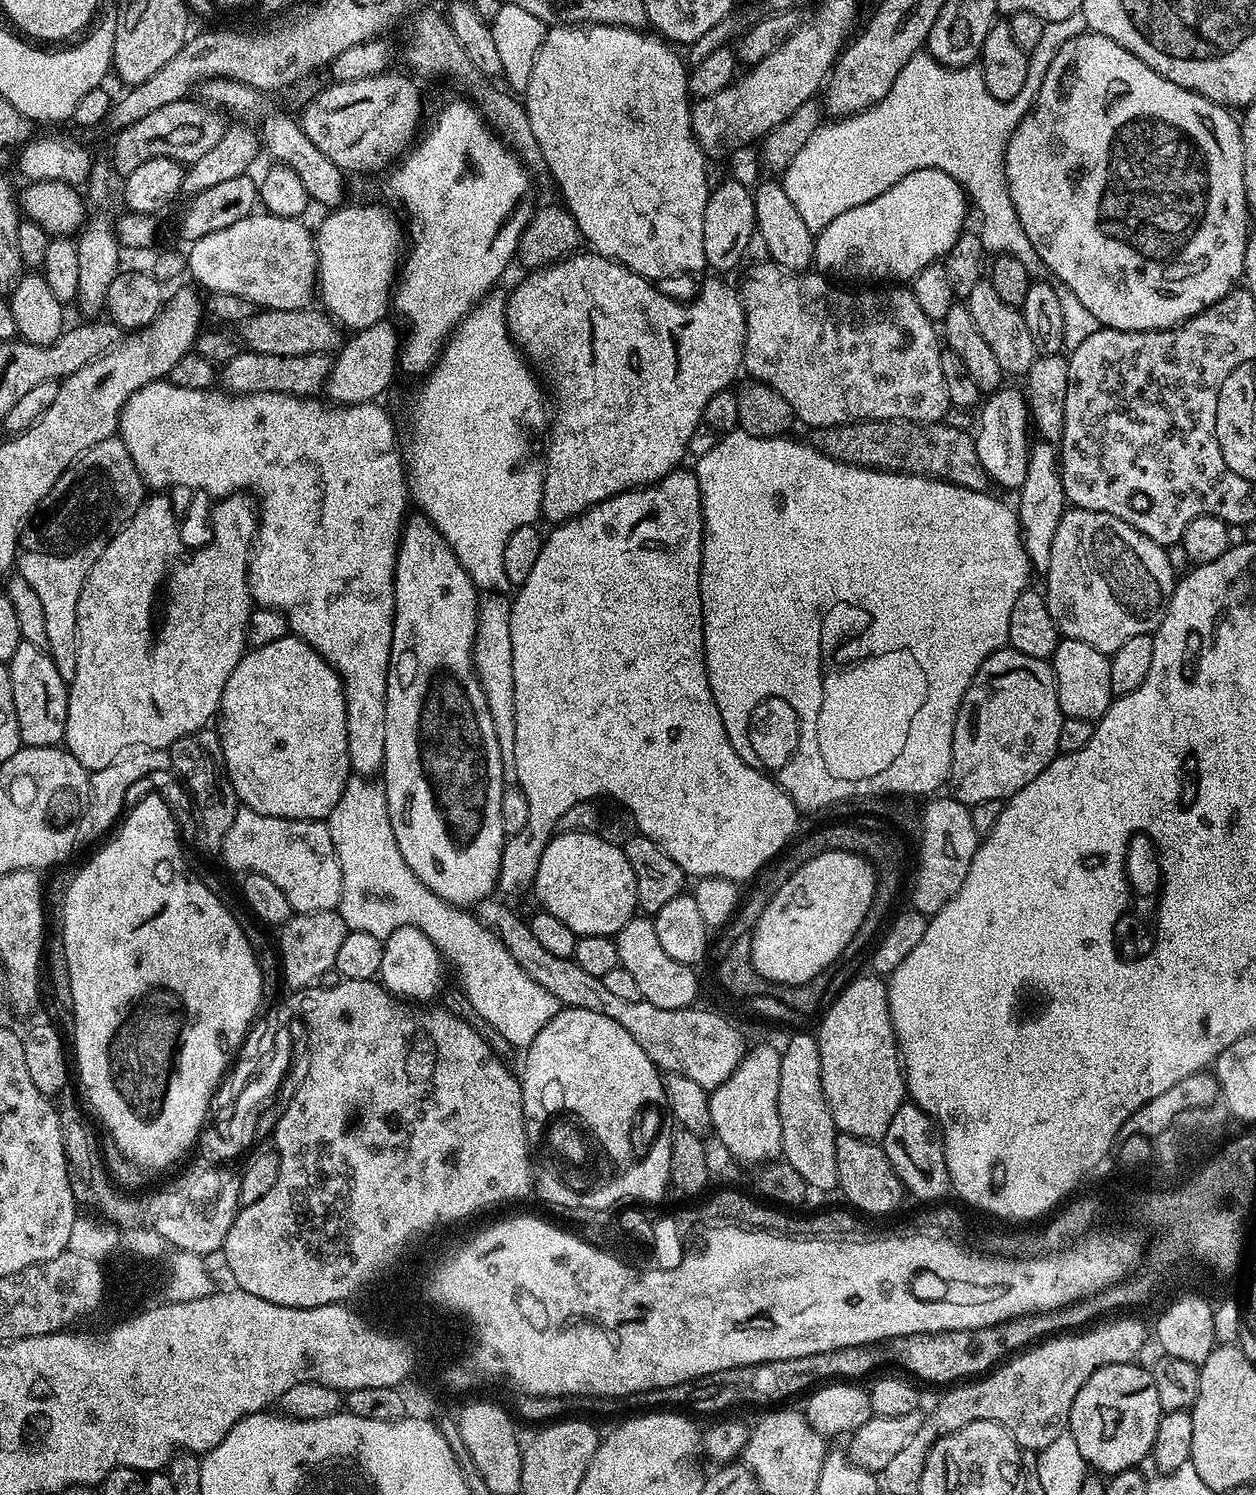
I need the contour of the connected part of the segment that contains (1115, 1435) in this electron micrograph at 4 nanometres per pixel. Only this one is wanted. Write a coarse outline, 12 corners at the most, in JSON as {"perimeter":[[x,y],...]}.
{"perimeter":[[1139,1363],[1102,1366],[1068,1431],[1100,1474],[1149,1459],[1161,1418]]}

